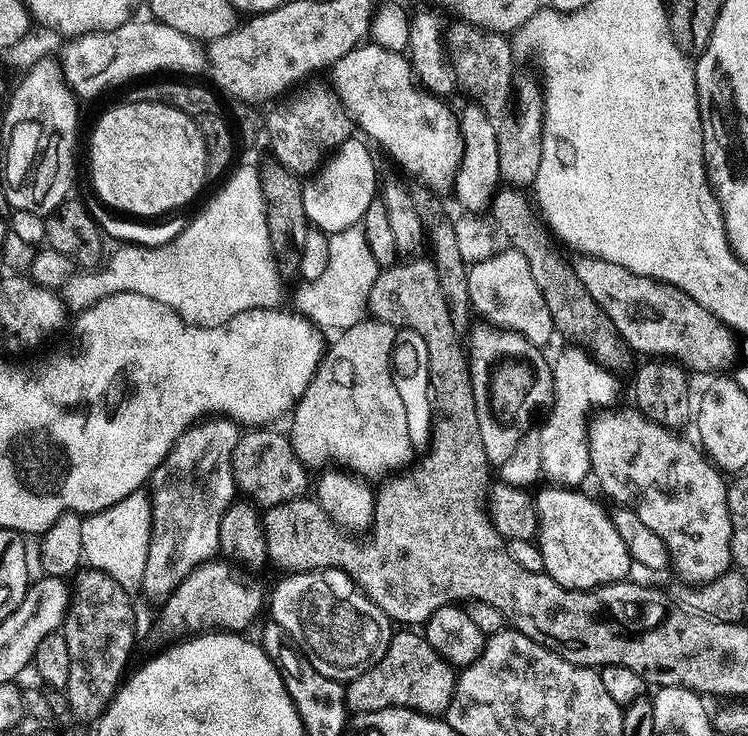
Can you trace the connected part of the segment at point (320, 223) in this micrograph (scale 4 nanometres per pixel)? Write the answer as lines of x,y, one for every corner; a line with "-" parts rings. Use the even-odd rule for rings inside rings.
345,137
327,162
321,165
317,174
309,177
302,186
305,216
317,231
328,236
335,236
342,230
359,225
370,202
378,196
380,173
376,170
374,158
368,148
370,146
361,137
358,138

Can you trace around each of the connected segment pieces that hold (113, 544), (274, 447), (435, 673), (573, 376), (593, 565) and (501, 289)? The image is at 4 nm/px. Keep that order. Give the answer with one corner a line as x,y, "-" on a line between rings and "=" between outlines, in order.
144,490
126,494
122,502
114,502
114,506
85,515
82,519
83,563
89,568
104,571
131,594
141,591
151,541
152,498
=
264,426
245,431
232,459
232,473
237,489
264,510
291,500
299,500
307,493
304,491
307,488
309,491
310,488
309,469
298,458
291,439
285,433
283,436
280,432
268,431
272,430
=
400,630
393,635
386,654
382,654
382,662
347,685
346,703
356,714
383,708
411,708
425,716
439,717
448,711
457,679
457,669
443,660
419,631
=
568,346
565,352
558,353
556,364
554,360
551,369
552,398
547,409
548,421
539,425
542,444
552,444
552,448
562,448
562,458
568,456
568,468
576,458
580,462
582,460
590,462
588,431
590,417
593,415
592,404
615,405
612,403
620,396
620,384
616,381
617,373
601,363
592,352
579,346
=
547,486
534,496
536,508
536,523
538,531
534,537
540,549
540,557
544,563
544,572
554,582
564,588
593,589
601,585
619,585
628,576
628,571
634,568
632,556
626,550
626,542
618,534
611,515
604,513
604,508
596,500
583,496
580,490
568,486
=
515,250
497,251
489,260
477,260
468,269
470,302
477,317
485,316
489,325
500,330
518,332
529,345
544,346
554,336
550,310
546,310
546,298
538,290
526,258

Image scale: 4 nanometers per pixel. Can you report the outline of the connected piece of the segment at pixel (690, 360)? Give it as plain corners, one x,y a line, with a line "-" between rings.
577,255
572,265
575,276
580,284
590,295
595,304
608,321
615,326
615,330
624,340
625,344
633,352
640,352
654,358
669,358
682,364
685,369
698,372
708,372
720,367
728,358
730,338
732,338
727,325
704,307
698,306
696,302
683,293
652,280
648,276
634,275
626,270
624,266
617,263
607,262
598,256

